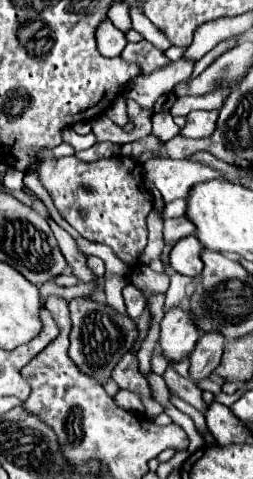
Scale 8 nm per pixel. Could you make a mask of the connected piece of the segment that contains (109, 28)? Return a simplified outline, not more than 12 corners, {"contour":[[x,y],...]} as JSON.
{"contour":[[110,18],[96,30],[102,56],[122,54],[128,40]]}

